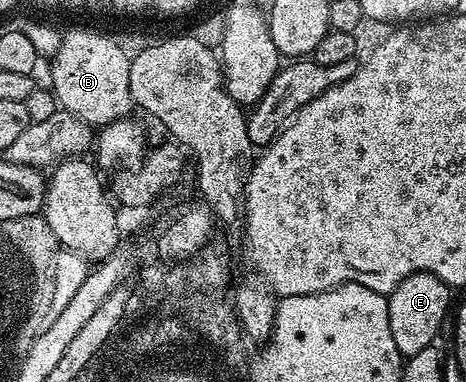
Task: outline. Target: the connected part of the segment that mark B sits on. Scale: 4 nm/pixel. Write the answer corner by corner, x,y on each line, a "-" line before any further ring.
89,30
65,32
50,65
52,94
56,103
72,117
102,128
132,113
135,105
129,92
131,58
111,37

